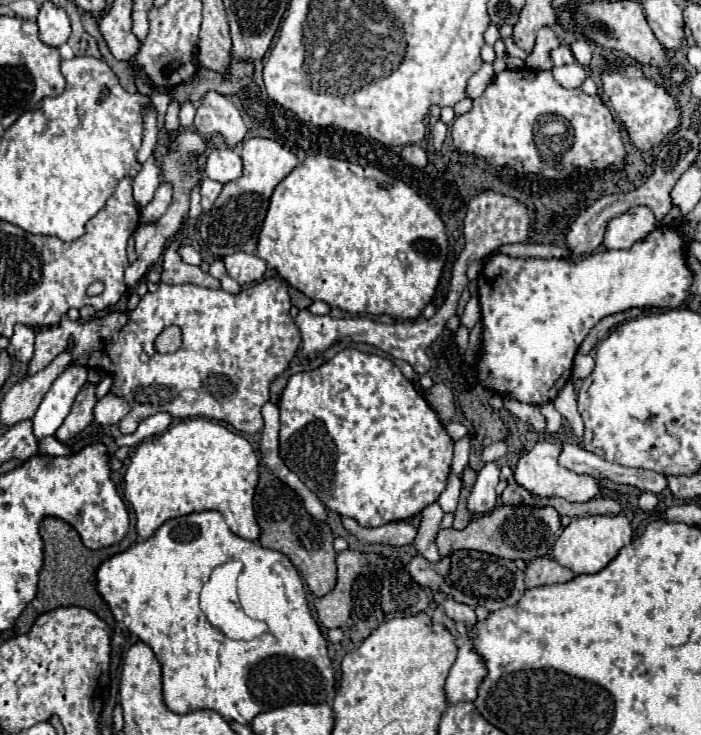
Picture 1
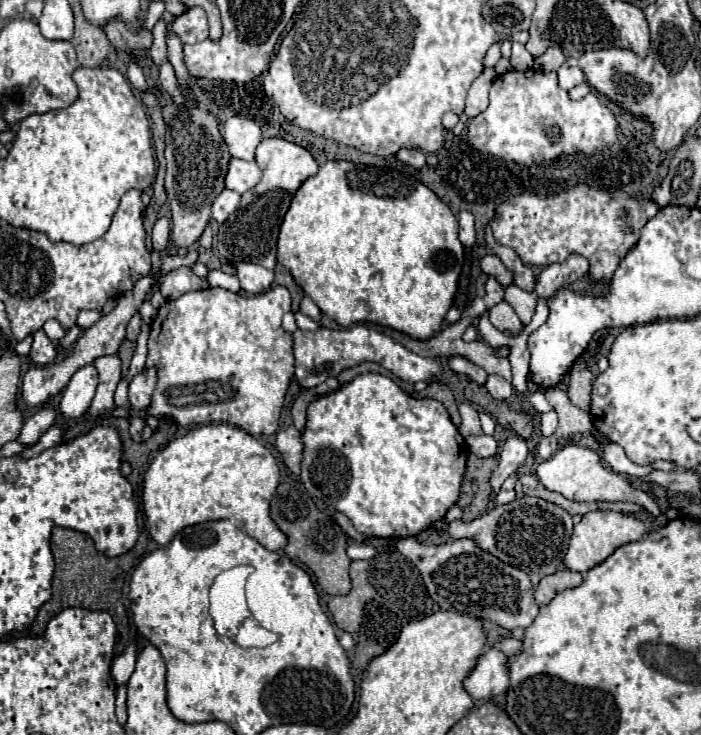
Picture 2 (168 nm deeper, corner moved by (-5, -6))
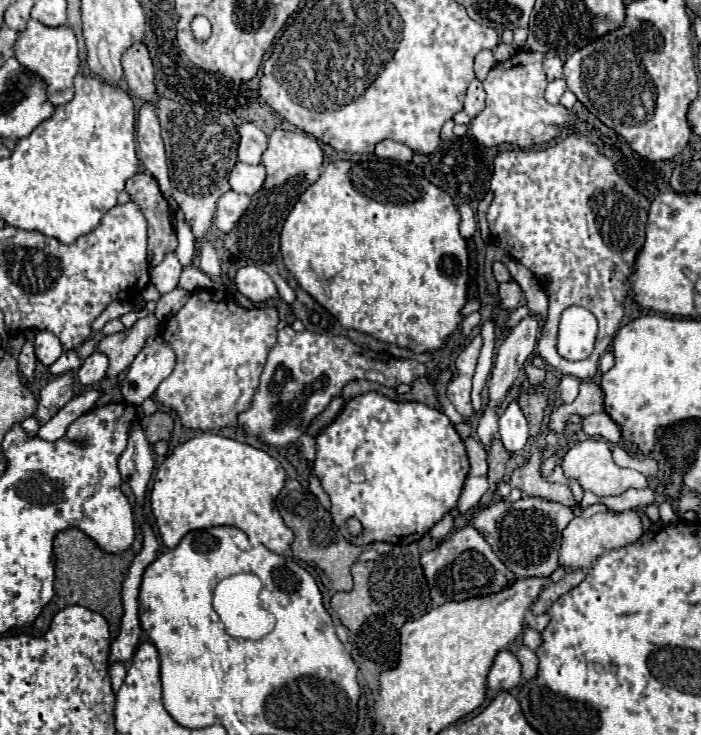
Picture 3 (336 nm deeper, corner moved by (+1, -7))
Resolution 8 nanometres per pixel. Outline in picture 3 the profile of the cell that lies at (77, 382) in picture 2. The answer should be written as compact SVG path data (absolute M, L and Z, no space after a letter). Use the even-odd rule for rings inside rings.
M94 350L80 366L78 380L82 386L94 386L106 378L106 370L108 370L108 356Z

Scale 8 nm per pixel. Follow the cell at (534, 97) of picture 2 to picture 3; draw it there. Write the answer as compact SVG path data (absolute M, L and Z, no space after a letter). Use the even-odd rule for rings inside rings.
M518 50L510 60L498 62L486 76L486 108L472 120L474 138L484 146L512 144L518 148L528 148L532 144L542 144L556 138L570 122L572 112L564 106L552 106L544 100L546 74L542 70L542 52Z

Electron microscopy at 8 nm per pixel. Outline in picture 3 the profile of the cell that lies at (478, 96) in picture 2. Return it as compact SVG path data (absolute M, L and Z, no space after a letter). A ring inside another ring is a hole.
M474 80L474 82L470 82L470 86L468 86L463 110L470 118L476 118L478 112L482 112L484 106L486 106L486 92L484 92L484 88L482 88L482 82L480 82L480 80Z

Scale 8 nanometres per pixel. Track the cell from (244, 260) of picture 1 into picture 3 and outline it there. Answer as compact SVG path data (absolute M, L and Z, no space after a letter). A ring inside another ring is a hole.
M244 266L238 270L236 288L256 304L268 302L270 298L278 298L278 288L272 278L256 266Z

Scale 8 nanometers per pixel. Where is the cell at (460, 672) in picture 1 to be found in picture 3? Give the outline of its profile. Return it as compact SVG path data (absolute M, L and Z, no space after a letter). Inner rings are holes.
M502 650L498 652L494 666L488 672L490 690L512 690L522 680L522 666L516 658L516 652Z

